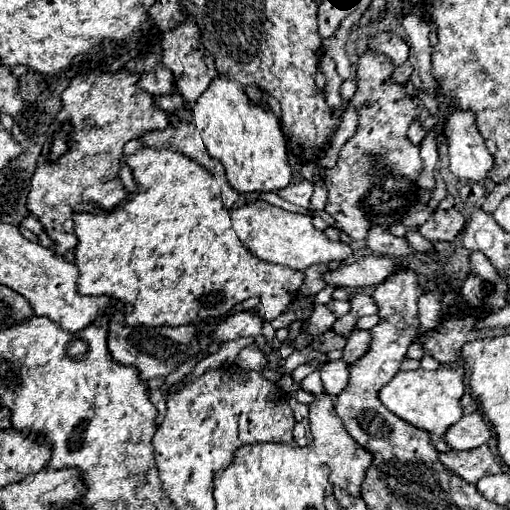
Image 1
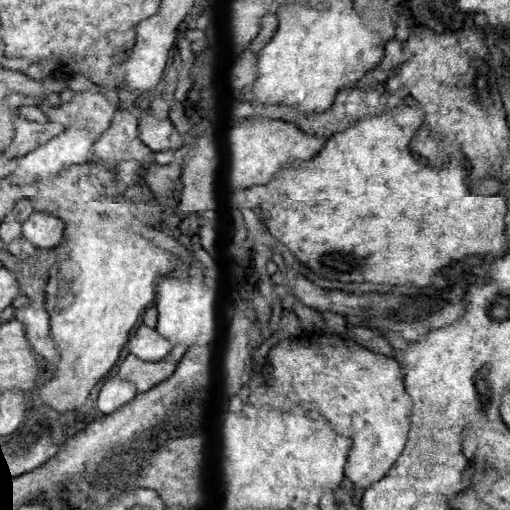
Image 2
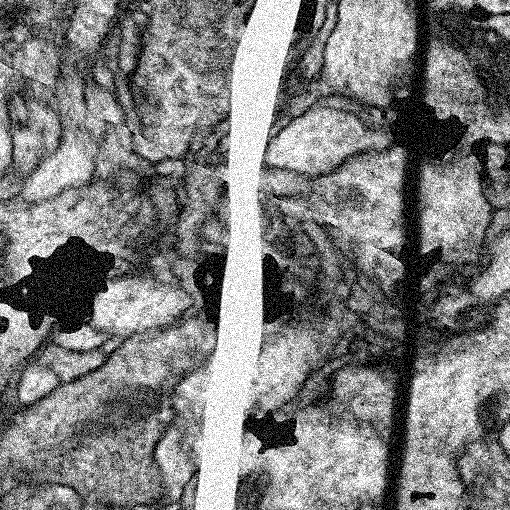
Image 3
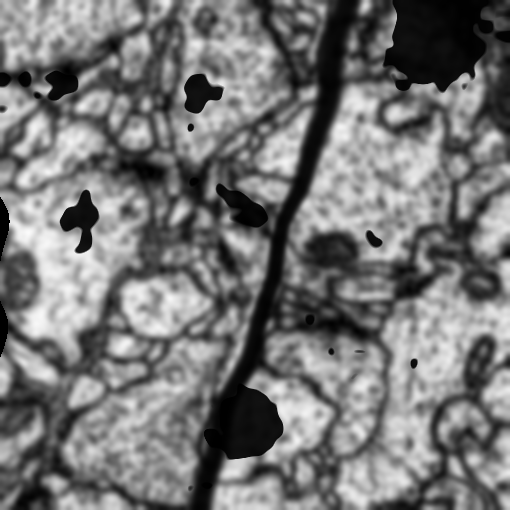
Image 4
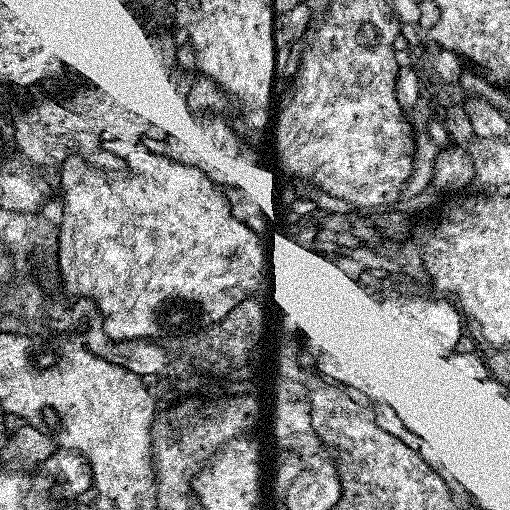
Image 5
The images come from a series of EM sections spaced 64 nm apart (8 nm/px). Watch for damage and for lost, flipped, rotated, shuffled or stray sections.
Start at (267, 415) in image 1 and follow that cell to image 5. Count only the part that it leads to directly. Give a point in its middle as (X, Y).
(184, 436)

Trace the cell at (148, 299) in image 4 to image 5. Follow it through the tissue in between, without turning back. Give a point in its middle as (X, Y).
(426, 326)

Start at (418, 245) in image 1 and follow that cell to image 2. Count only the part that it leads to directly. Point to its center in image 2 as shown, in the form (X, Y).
(161, 178)

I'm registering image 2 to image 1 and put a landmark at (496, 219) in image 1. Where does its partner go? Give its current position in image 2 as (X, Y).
(108, 128)

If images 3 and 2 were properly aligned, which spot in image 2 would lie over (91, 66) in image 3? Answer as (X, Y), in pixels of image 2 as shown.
(149, 96)

